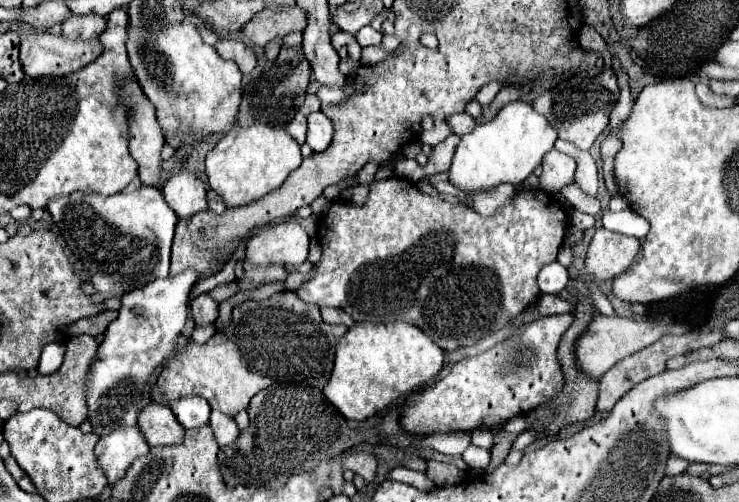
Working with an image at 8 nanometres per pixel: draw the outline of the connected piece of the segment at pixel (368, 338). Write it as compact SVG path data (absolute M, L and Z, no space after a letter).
M400 321L380 325L356 323L336 345L334 371L324 387L324 395L346 419L364 421L400 395L436 377L442 361L442 349L414 325Z

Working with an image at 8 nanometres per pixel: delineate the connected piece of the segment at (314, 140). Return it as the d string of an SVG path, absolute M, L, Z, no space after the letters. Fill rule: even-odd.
M320 111L308 115L308 145L314 153L322 153L330 147L334 139L334 125L332 121L322 115Z

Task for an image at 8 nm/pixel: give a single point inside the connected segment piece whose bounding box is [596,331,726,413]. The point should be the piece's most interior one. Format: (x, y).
(629, 372)

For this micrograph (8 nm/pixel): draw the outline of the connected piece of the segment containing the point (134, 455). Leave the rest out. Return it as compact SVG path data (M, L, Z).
M138 425L132 427L118 427L116 431L100 437L96 445L96 457L98 465L104 469L108 483L116 483L124 477L128 465L138 459L140 455L146 455L150 451L144 435L140 433Z

